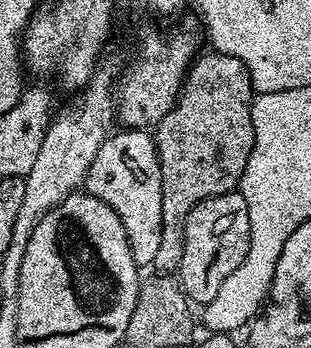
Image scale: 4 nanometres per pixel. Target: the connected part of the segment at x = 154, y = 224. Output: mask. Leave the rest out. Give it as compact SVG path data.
M145 130L114 131L99 146L99 154L95 154L95 162L91 162L91 170L85 175L84 187L89 195L107 202L119 214L138 269L152 266L163 238L163 174L156 139Z

